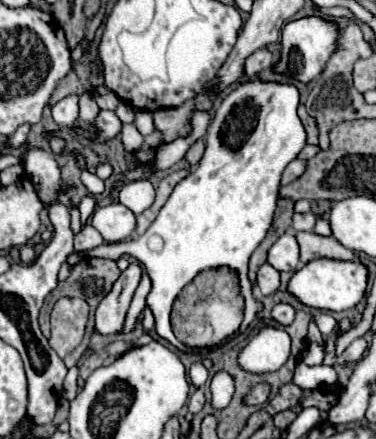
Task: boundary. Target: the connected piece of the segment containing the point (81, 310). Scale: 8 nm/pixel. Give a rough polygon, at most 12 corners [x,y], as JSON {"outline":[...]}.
{"outline":[[63,297],[50,314],[50,346],[65,358],[84,336],[86,300]]}

